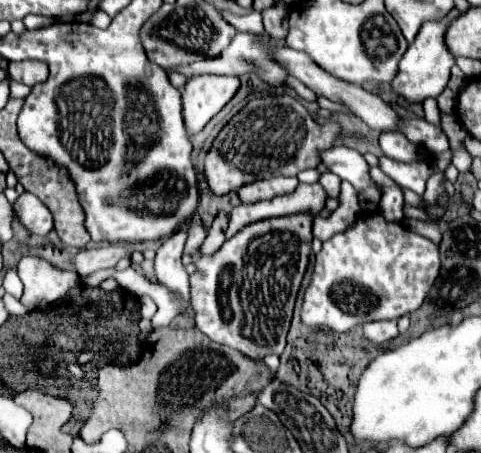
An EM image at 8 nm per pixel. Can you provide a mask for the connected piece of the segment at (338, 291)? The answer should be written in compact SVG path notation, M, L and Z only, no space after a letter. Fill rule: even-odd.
M380 213L360 215L350 229L324 241L320 253L316 253L312 283L302 303L302 321L310 327L328 327L334 333L344 333L366 321L398 319L422 305L438 271L439 248L432 241L412 233L402 222L388 223Z

